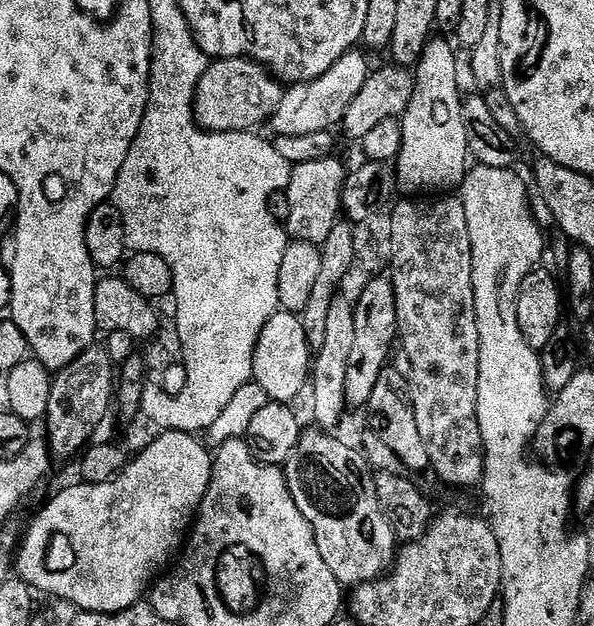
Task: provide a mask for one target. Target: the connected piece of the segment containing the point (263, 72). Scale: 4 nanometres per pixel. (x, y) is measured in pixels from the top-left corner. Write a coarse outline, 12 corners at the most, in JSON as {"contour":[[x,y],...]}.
{"contour":[[213,60],[193,113],[206,132],[268,125],[286,89],[263,64]]}

